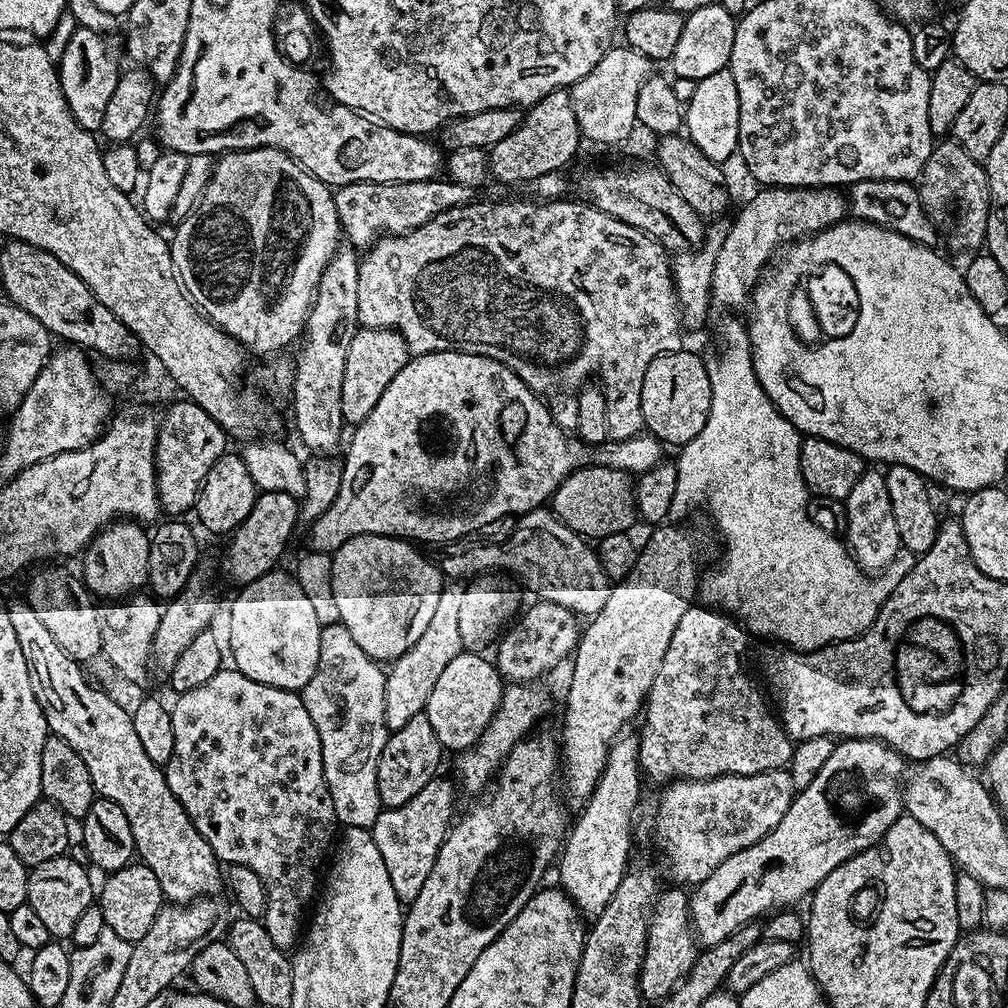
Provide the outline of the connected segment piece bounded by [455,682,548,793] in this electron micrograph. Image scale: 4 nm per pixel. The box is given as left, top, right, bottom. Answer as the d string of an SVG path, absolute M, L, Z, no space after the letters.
M512 682L505 687L498 710L488 723L487 730L480 735L480 741L455 757L457 785L460 783L468 792L483 793L493 783L510 750L514 750L516 743L525 739L535 729L532 727L548 712L548 692L540 686L536 682Z

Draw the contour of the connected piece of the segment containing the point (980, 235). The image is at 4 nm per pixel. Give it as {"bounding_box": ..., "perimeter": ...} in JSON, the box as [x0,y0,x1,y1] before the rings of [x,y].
{"bounding_box":[918,142,988,254],"perimeter":[[[955,142],[937,143],[932,149],[926,166],[920,171],[918,191],[920,200],[924,203],[924,212],[942,237],[942,244],[944,240],[945,246],[950,251],[972,254],[985,247],[984,235],[988,221],[988,174],[981,161],[970,158],[970,154],[966,154],[966,150],[962,150],[960,144]]]}

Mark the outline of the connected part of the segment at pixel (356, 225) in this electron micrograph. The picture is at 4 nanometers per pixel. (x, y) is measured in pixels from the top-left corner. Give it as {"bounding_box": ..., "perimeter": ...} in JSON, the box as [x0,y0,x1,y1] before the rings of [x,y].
{"bounding_box":[335,178,473,250],"perimeter":[[[447,178],[419,180],[405,184],[375,184],[367,180],[342,184],[335,189],[340,227],[347,243],[357,250],[367,250],[382,236],[401,236],[430,222],[438,214],[473,199],[473,189],[455,184]]]}

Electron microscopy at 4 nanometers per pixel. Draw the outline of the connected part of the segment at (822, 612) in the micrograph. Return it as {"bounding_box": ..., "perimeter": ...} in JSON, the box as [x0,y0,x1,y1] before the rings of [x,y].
{"bounding_box":[670,314,878,652],"perimeter":[[[728,314],[725,315],[728,316],[725,318],[724,321],[721,322],[720,325],[716,328],[716,344],[718,347],[720,347],[720,353],[717,354],[717,356],[707,357],[706,363],[708,366],[708,373],[710,374],[710,394],[712,397],[710,398],[710,414],[708,415],[708,421],[706,422],[706,426],[702,426],[701,432],[698,433],[698,438],[694,438],[690,441],[690,443],[683,445],[679,449],[680,452],[680,460],[677,459],[675,461],[676,466],[676,473],[678,474],[678,487],[676,490],[674,490],[674,503],[670,505],[670,517],[673,521],[676,522],[684,522],[684,519],[687,518],[688,515],[691,514],[692,511],[695,510],[695,508],[700,508],[705,504],[706,507],[708,507],[708,512],[710,515],[712,515],[712,520],[714,523],[716,523],[716,528],[718,531],[720,531],[720,536],[722,539],[724,539],[724,561],[721,562],[720,565],[717,566],[716,569],[713,570],[712,573],[705,575],[703,579],[700,581],[700,591],[698,593],[698,600],[701,605],[717,609],[722,612],[727,612],[729,616],[735,618],[749,633],[755,634],[757,632],[760,636],[773,636],[773,641],[779,642],[781,645],[787,646],[793,650],[799,650],[802,652],[814,652],[817,648],[821,647],[822,642],[825,645],[830,645],[837,643],[842,640],[854,640],[856,639],[858,633],[862,633],[869,628],[872,623],[874,622],[874,618],[876,617],[876,609],[878,607],[878,596],[876,600],[876,584],[874,581],[875,579],[869,578],[859,567],[856,565],[856,559],[852,556],[851,552],[848,550],[847,543],[837,533],[835,532],[827,532],[826,530],[822,530],[819,528],[819,526],[814,526],[814,522],[812,519],[808,516],[808,501],[810,499],[810,493],[808,490],[808,487],[806,486],[806,482],[802,478],[802,466],[800,465],[800,442],[802,439],[802,434],[800,431],[797,430],[796,427],[793,426],[793,424],[786,419],[782,415],[781,412],[778,411],[778,409],[774,406],[774,402],[770,402],[770,398],[766,394],[766,390],[762,390],[762,386],[758,382],[758,378],[754,374],[754,362],[752,361],[752,343],[750,342],[748,338],[748,330],[745,324],[745,321],[742,319],[735,320],[735,315]]]}

